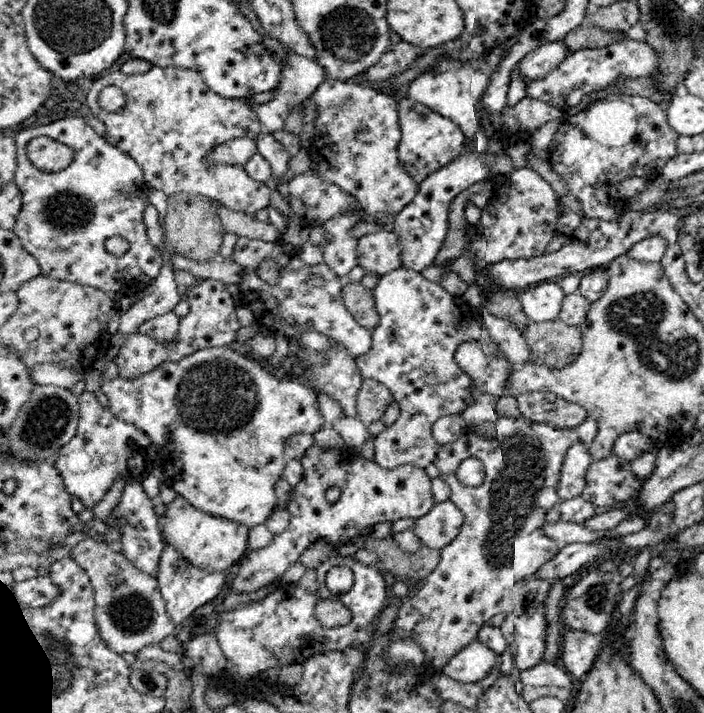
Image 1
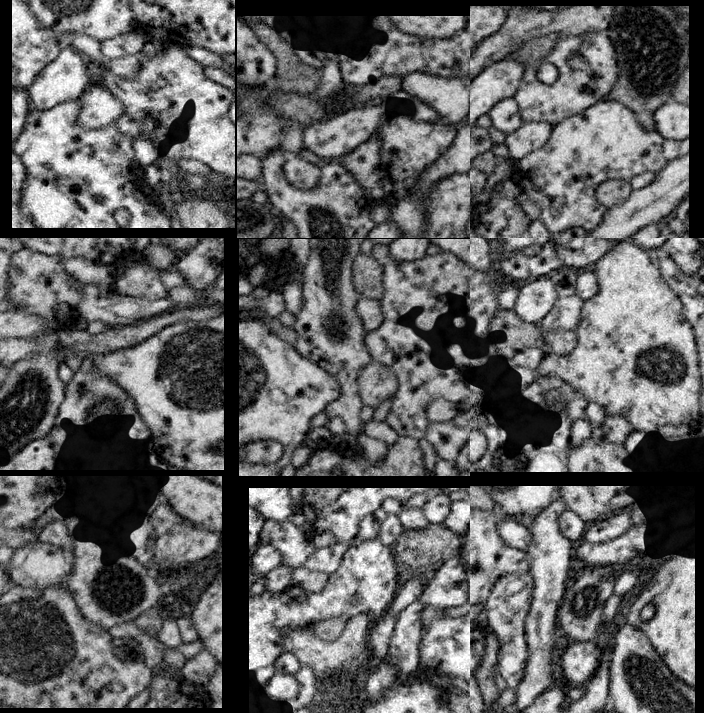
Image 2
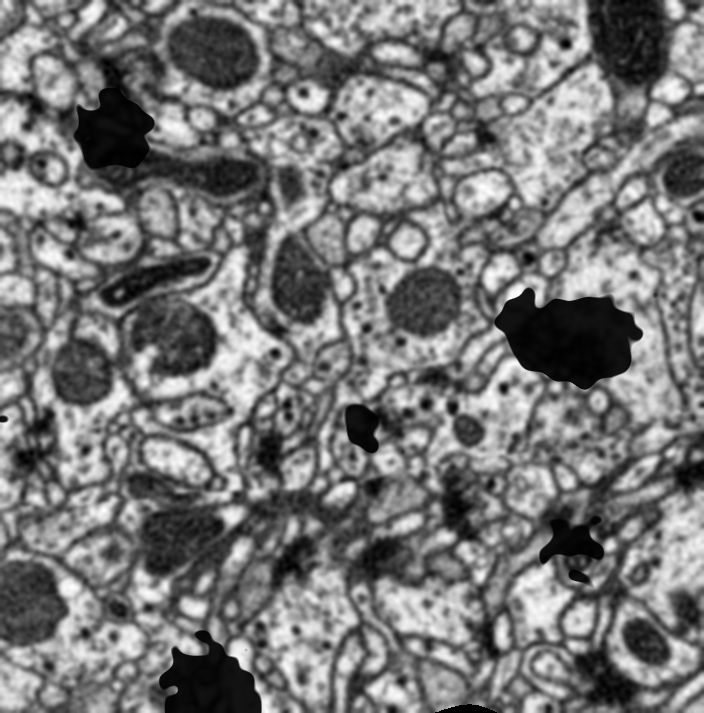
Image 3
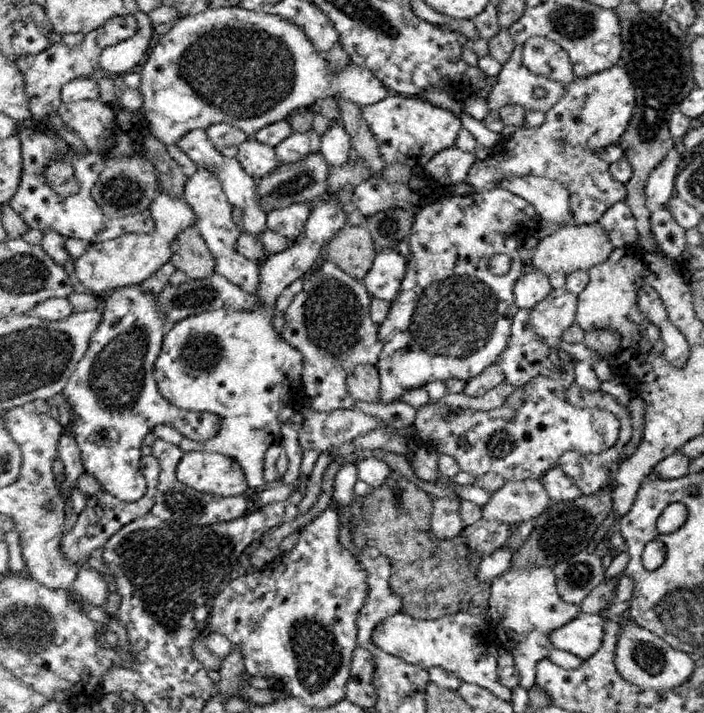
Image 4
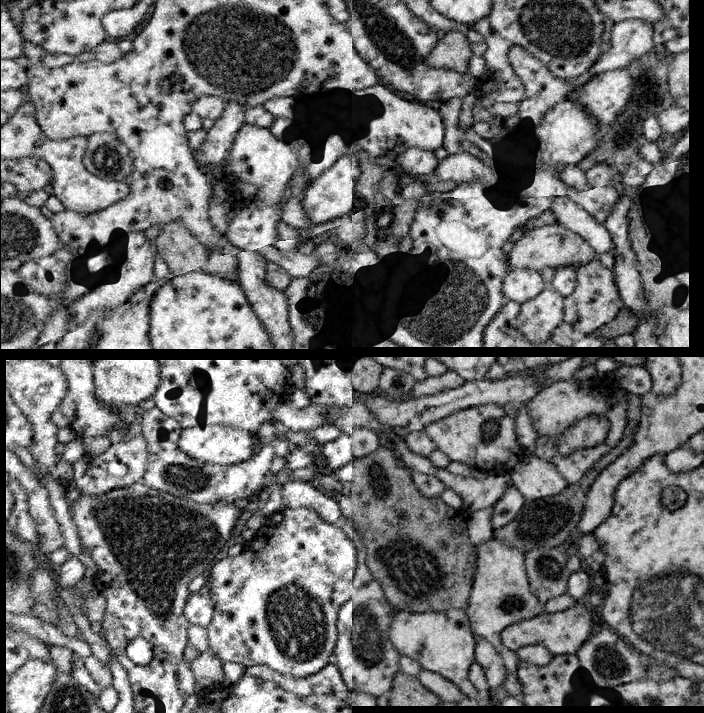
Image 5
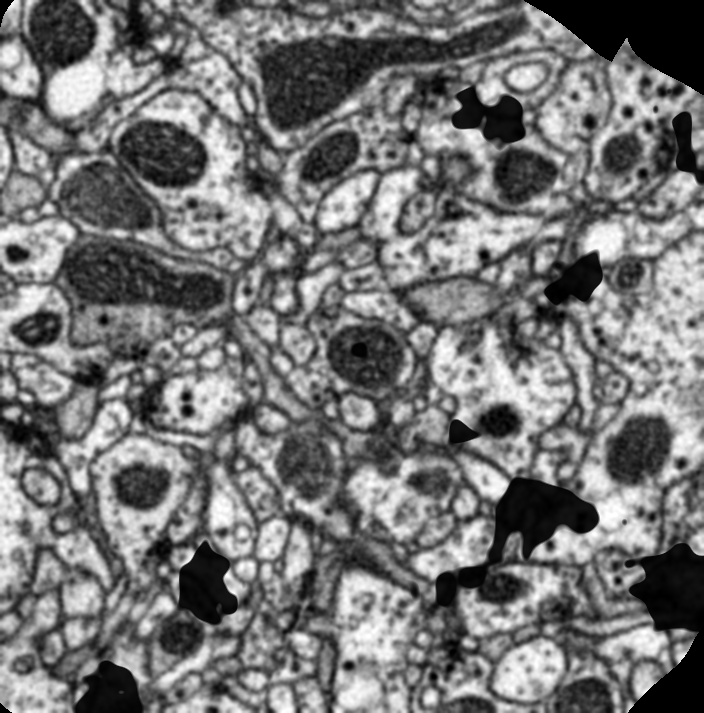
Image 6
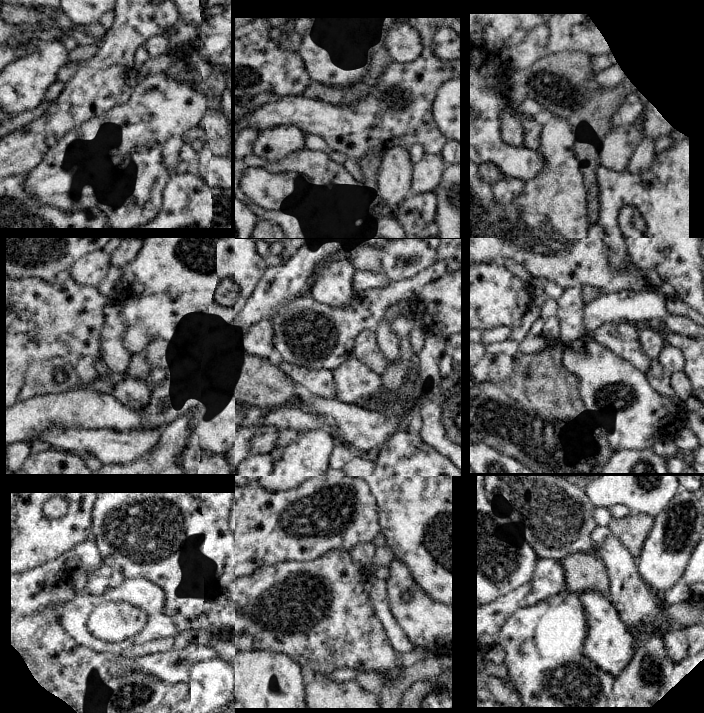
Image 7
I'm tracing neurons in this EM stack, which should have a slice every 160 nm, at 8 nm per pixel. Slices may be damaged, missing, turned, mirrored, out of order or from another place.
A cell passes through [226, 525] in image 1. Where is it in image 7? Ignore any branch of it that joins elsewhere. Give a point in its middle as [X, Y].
[305, 462]

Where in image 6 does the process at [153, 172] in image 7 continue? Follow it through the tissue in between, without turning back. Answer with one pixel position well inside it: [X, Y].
[572, 443]

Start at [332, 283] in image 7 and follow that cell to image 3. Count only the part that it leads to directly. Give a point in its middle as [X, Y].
[365, 231]

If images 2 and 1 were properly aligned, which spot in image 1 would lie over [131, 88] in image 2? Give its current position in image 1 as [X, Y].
[127, 116]

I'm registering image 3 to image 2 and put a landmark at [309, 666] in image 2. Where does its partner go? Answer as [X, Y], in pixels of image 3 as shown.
[281, 616]

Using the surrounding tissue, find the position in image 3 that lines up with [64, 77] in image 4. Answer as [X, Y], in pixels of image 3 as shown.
[37, 56]

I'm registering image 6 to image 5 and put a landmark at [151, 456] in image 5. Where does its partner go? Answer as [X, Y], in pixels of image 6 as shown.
[377, 129]

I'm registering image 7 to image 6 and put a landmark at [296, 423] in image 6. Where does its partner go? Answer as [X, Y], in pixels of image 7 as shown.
[383, 269]

